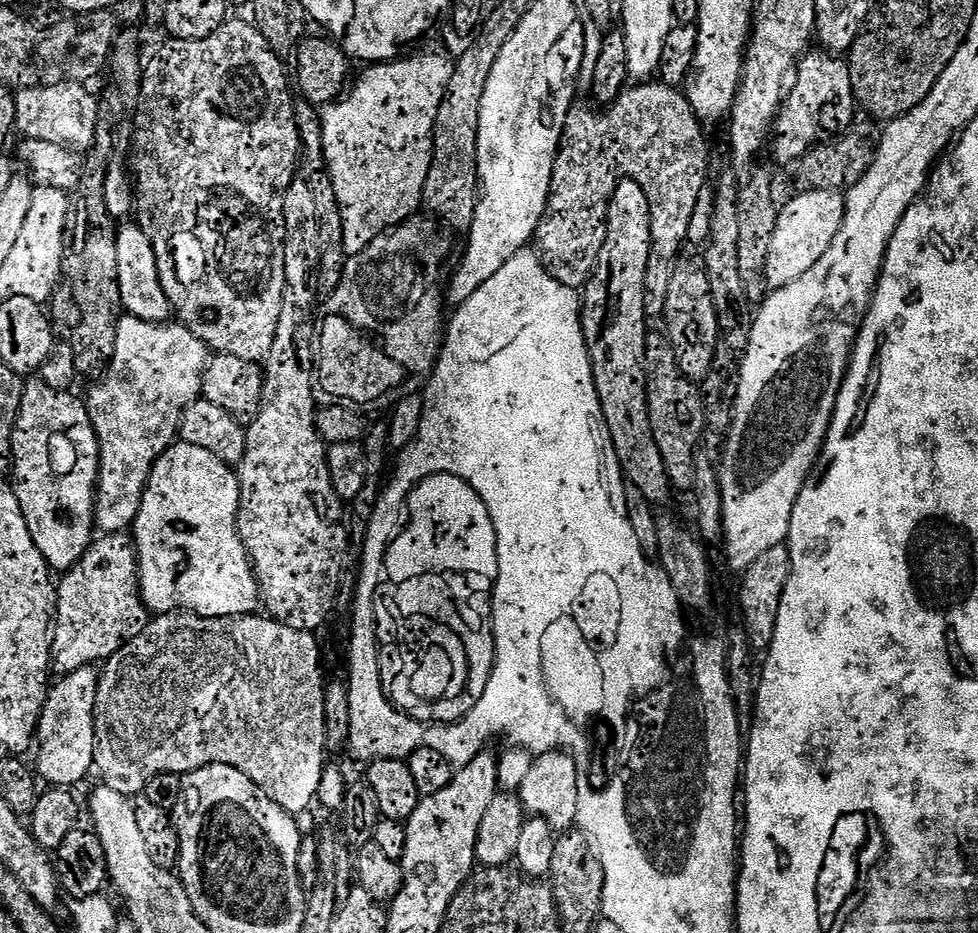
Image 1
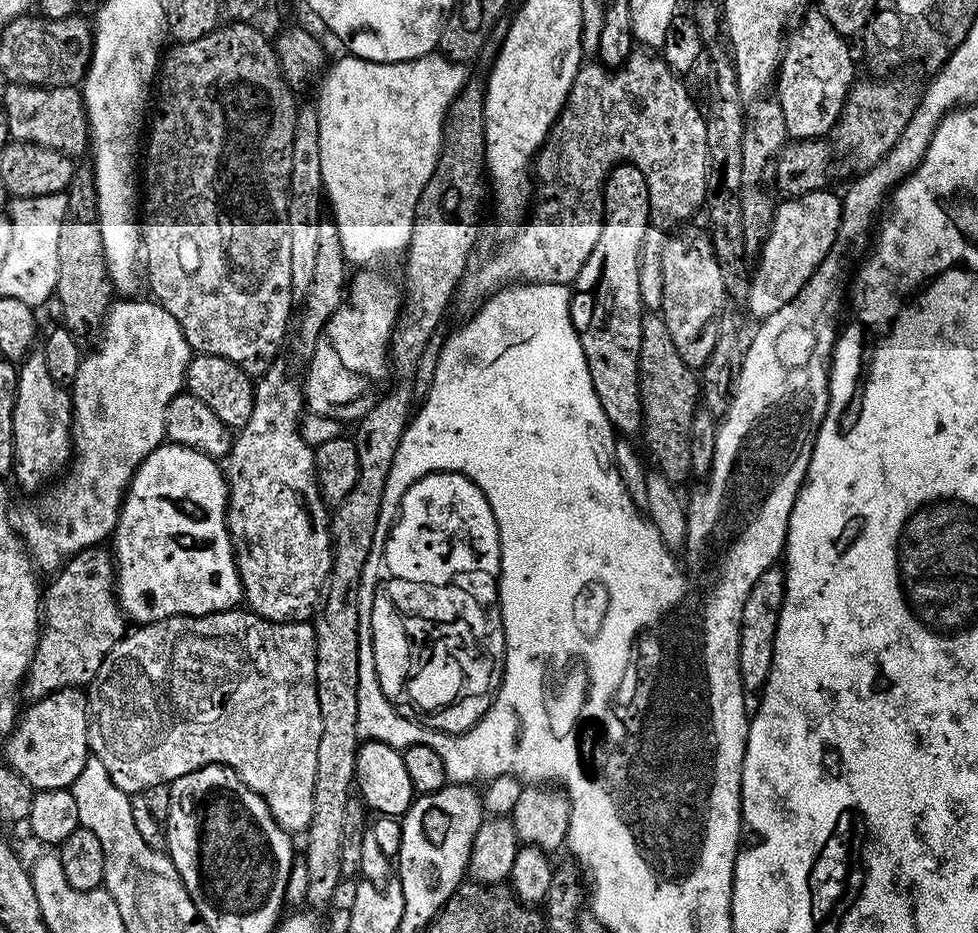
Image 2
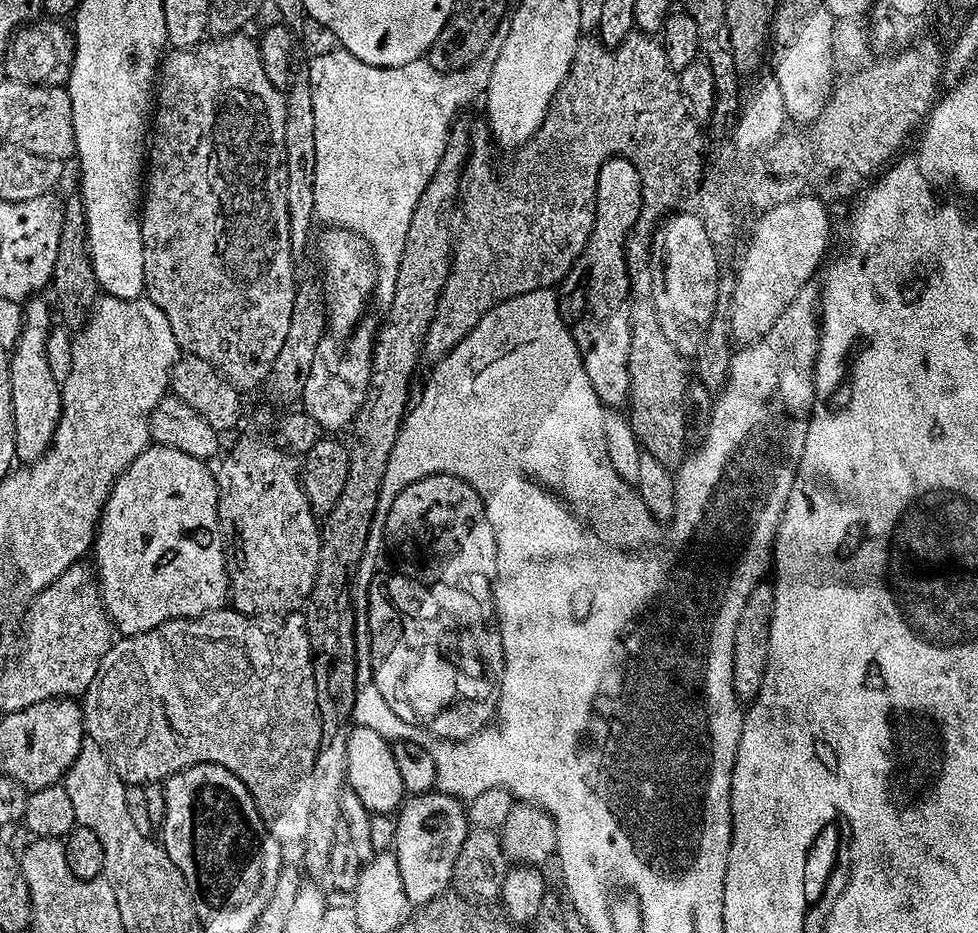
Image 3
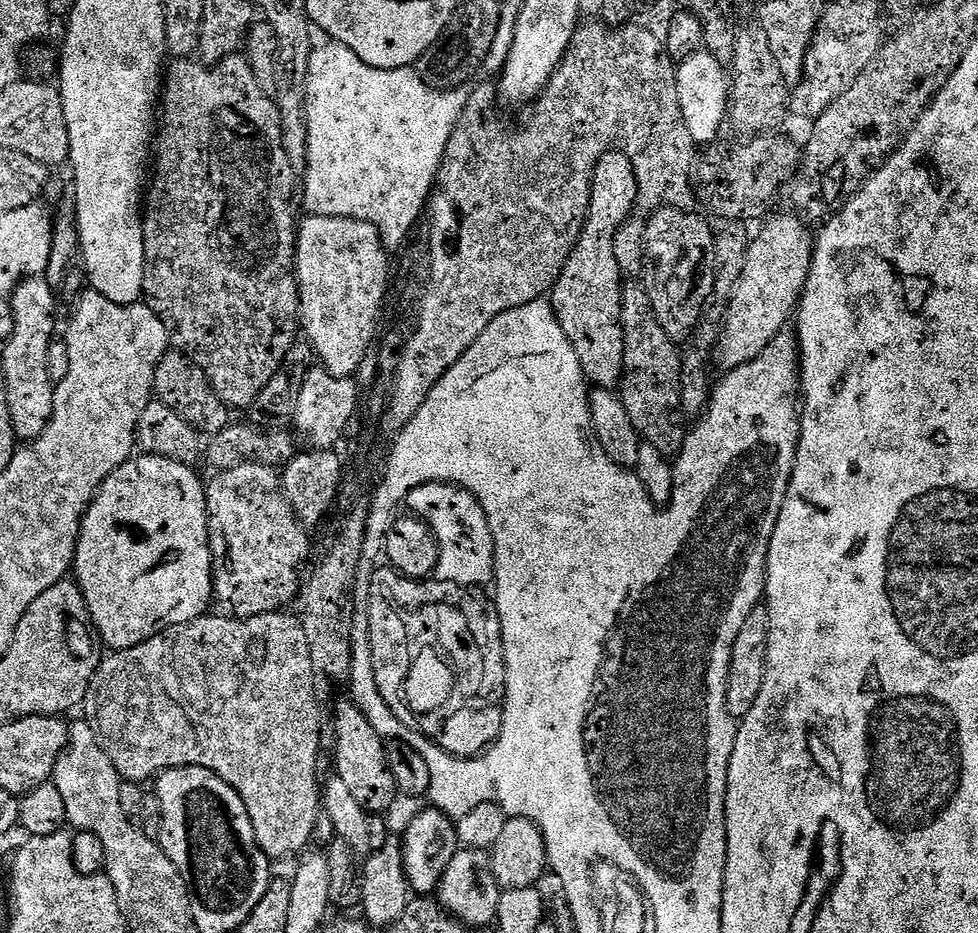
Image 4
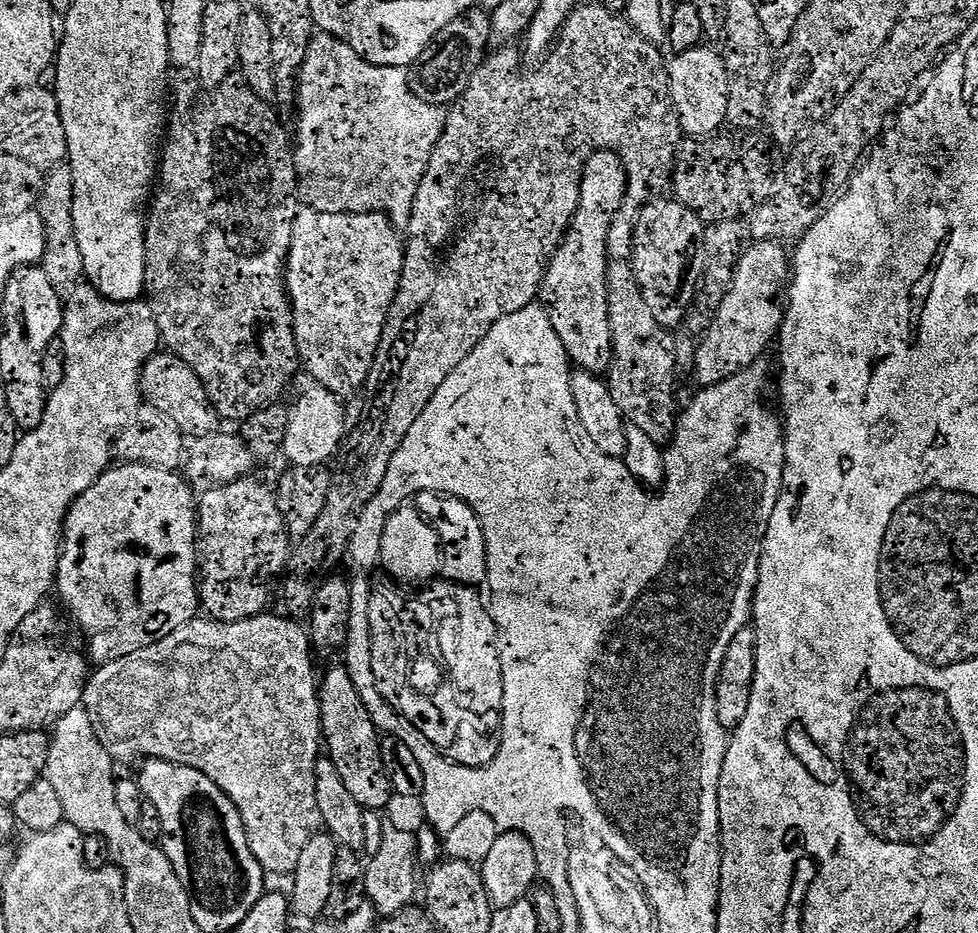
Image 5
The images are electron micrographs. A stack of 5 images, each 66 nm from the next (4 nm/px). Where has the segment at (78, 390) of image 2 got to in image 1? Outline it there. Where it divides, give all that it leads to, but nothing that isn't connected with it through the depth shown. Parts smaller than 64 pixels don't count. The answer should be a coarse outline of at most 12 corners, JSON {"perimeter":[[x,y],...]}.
{"perimeter":[[121,315],[86,395],[95,527],[133,527],[148,475],[201,399],[210,349]]}

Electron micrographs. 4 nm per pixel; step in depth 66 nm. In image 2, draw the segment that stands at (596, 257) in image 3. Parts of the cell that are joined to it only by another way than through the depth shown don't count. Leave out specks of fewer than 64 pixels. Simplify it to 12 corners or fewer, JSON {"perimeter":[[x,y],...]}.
{"perimeter":[[646,174],[604,186],[602,238],[572,321],[605,421],[644,430],[638,286],[652,223]]}

